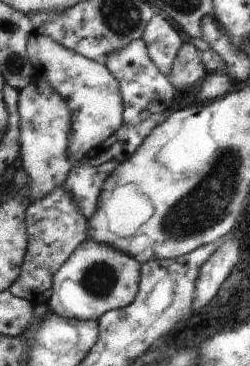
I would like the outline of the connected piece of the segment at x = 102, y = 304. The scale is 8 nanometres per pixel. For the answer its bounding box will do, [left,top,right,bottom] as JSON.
[48,233,142,321]

